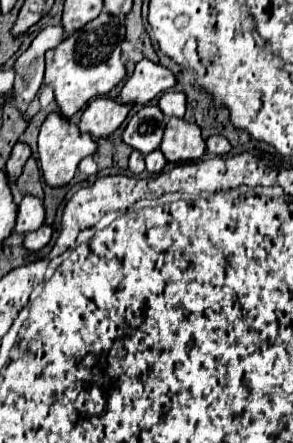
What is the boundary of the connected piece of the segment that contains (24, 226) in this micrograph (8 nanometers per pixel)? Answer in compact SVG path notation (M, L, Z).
M24 196L22 204L18 206L18 218L16 218L16 232L32 232L38 230L46 220L46 212L42 206L42 200L36 196Z

